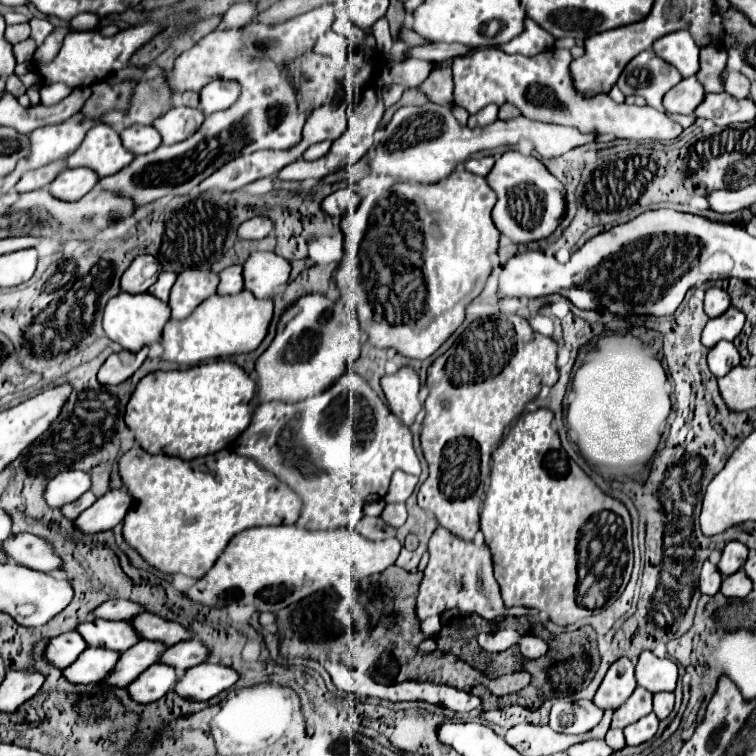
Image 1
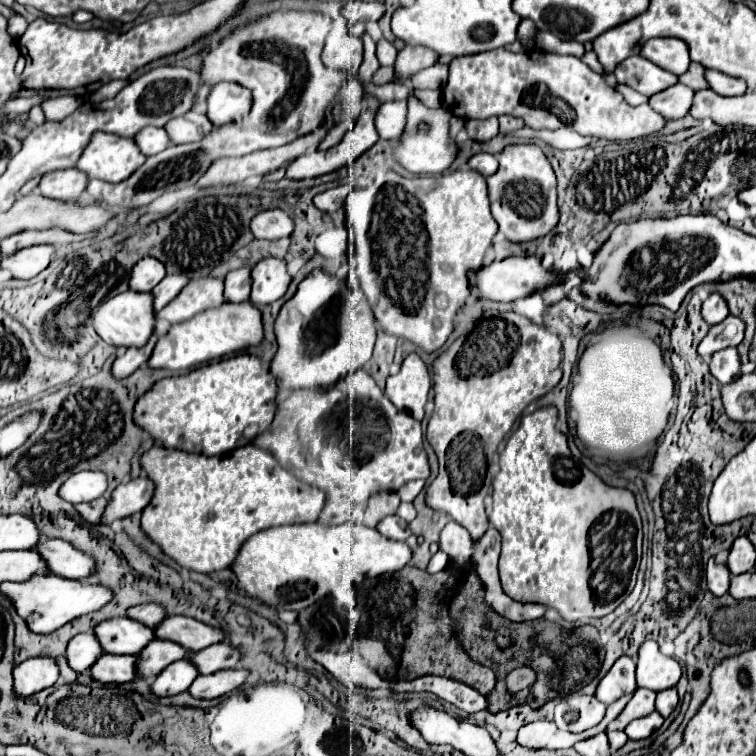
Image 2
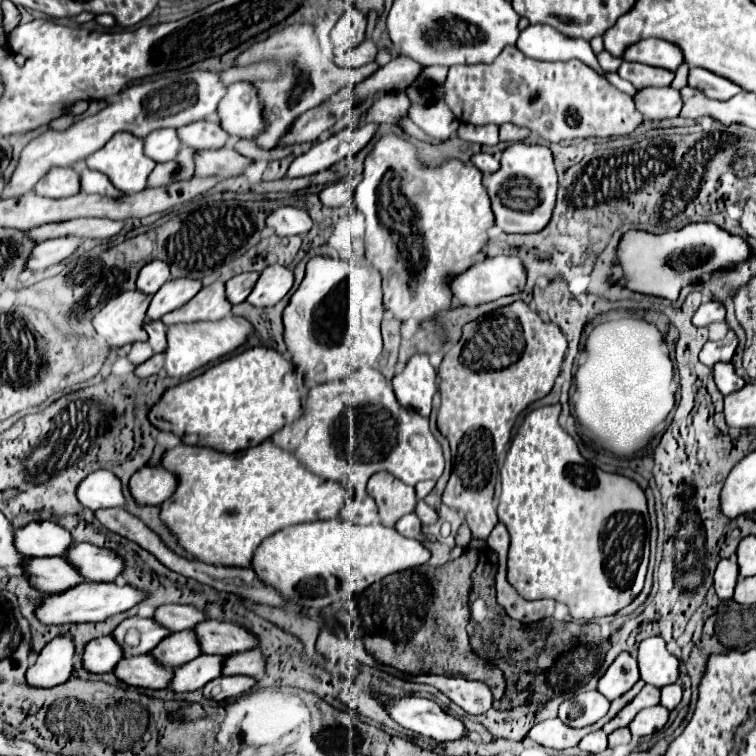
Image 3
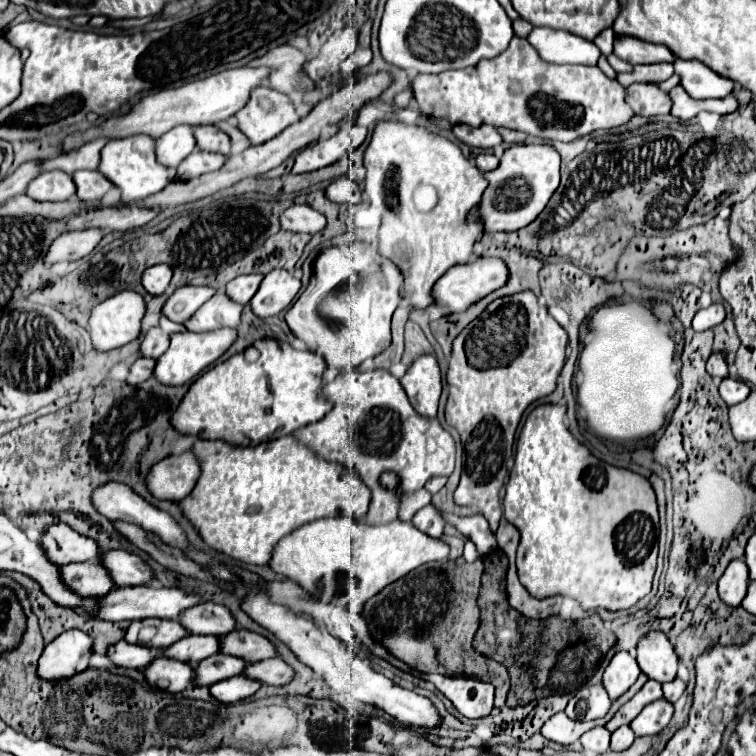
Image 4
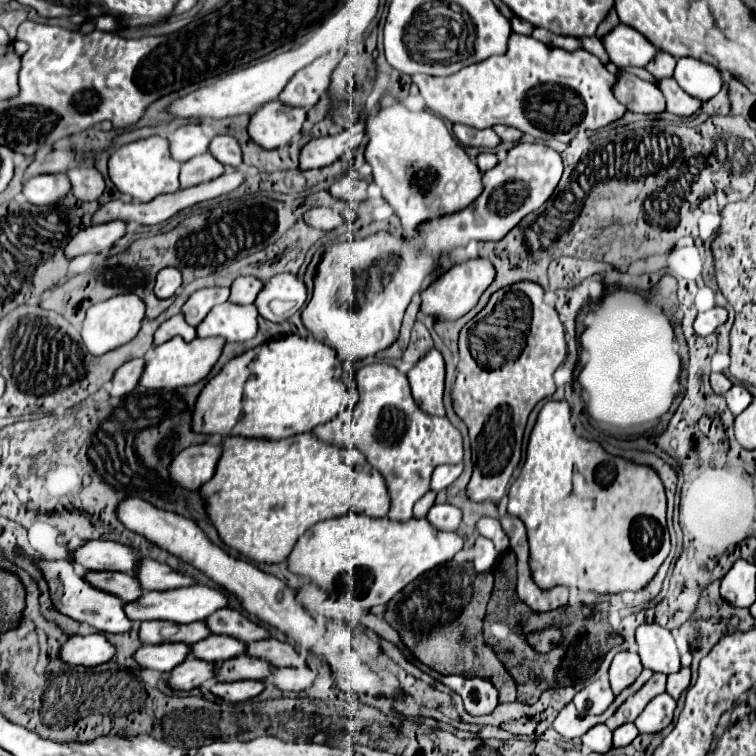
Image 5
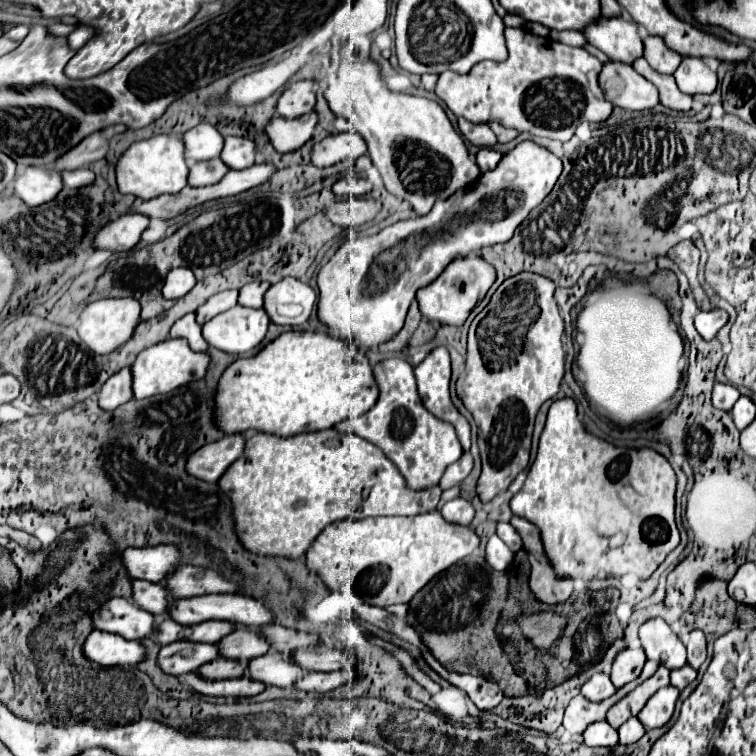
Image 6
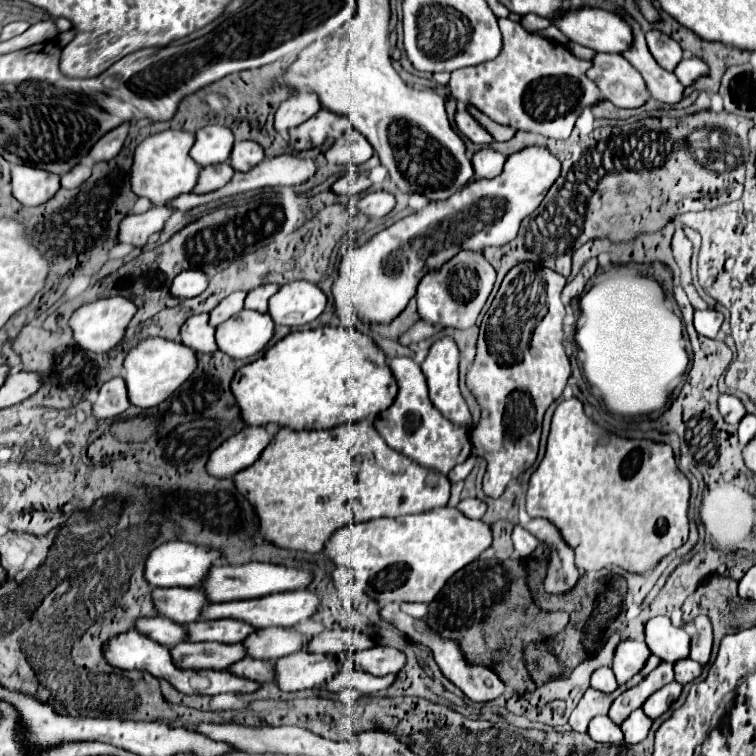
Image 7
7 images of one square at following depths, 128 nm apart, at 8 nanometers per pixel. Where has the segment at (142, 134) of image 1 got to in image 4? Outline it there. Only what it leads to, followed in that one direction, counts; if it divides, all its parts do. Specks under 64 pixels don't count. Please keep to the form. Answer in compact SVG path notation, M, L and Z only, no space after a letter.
M176 126L156 138L156 160L164 166L178 168L178 164L196 148L192 126Z

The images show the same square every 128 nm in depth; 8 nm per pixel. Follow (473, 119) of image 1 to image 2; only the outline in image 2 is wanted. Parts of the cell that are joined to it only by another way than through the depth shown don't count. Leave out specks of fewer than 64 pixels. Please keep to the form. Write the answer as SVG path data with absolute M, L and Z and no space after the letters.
M490 116L486 120L468 120L466 132L476 142L488 142L498 134L498 118Z

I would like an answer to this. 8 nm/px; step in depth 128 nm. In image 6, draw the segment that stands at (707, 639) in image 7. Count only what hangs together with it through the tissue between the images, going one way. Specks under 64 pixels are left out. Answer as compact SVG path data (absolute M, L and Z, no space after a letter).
M700 630L690 632L686 650L688 650L688 664L694 670L698 670L700 664L706 660L706 638L704 638L704 634Z

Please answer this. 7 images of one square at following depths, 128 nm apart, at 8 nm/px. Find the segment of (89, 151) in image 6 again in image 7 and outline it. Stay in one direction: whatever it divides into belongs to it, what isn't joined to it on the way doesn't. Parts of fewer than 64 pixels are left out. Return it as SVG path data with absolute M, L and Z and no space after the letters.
M122 124L114 130L110 130L108 134L104 134L88 152L88 156L94 160L94 162L106 162L106 160L112 160L112 156L116 156L126 140L126 134L128 134L128 128L132 124Z

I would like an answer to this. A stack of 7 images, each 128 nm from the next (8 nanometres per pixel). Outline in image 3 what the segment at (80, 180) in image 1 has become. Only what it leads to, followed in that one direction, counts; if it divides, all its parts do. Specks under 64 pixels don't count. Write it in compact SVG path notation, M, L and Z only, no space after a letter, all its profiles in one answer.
M52 168L44 174L34 192L46 198L66 198L80 192L80 174L74 168Z

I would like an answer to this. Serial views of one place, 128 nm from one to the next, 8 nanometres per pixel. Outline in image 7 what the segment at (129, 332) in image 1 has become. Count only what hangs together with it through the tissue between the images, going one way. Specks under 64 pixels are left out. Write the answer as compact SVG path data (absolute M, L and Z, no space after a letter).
M114 296L114 298L100 298L96 302L84 304L80 306L72 318L70 318L70 328L74 332L76 342L90 352L108 352L110 348L114 348L126 332L128 322L132 320L132 316L136 314L136 306L132 300L124 298L124 296Z

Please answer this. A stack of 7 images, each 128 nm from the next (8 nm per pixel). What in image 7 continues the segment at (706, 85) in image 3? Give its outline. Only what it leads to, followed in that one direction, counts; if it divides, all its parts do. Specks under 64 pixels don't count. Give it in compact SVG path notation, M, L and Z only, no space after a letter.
M690 58L690 60L682 60L682 62L676 66L674 74L678 76L678 80L680 80L682 86L692 86L698 78L708 76L710 70L708 70L708 64L702 62L700 58Z

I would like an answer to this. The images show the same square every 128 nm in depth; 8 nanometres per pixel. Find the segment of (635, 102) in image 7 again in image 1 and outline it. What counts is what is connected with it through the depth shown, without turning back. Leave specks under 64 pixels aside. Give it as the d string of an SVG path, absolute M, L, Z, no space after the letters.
M696 76L684 78L680 84L676 84L666 96L664 96L664 108L666 112L678 112L678 114L692 114L696 106L704 100L704 88L698 82Z

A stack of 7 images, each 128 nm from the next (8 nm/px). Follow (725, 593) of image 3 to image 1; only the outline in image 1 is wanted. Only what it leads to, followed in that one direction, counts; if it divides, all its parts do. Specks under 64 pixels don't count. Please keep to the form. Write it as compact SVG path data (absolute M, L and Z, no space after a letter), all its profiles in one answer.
M704 562L702 570L700 570L700 580L698 580L700 592L708 594L708 596L714 596L720 590L720 584L722 584L722 576L720 576L718 568L710 562Z

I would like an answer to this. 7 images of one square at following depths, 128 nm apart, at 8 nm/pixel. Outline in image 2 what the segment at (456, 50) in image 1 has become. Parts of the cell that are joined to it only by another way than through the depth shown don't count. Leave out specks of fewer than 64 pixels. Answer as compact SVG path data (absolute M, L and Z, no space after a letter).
M404 46L396 58L396 76L398 80L410 80L418 70L428 68L438 62L438 52L424 46Z

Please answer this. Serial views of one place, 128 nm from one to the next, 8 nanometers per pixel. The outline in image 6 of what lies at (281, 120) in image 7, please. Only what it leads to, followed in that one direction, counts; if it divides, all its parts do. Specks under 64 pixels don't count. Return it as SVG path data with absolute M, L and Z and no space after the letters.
M314 80L292 82L278 98L278 114L284 118L296 118L314 110Z

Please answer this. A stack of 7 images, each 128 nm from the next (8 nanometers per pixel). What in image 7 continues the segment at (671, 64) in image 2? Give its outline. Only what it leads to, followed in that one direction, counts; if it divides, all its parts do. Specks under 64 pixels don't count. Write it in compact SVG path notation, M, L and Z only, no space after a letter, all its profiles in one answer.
M572 8L564 18L558 18L554 26L558 26L562 34L568 36L568 40L580 46L588 46L596 52L622 54L632 46L630 24L620 20L620 16L600 8Z

